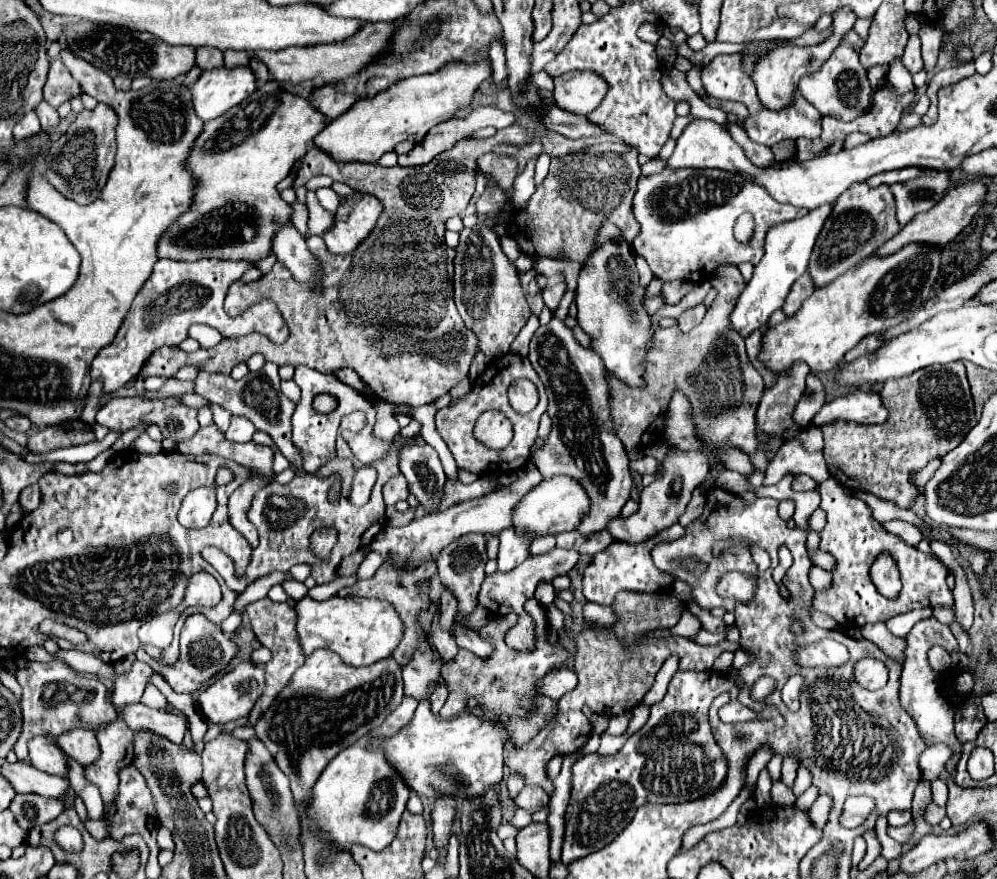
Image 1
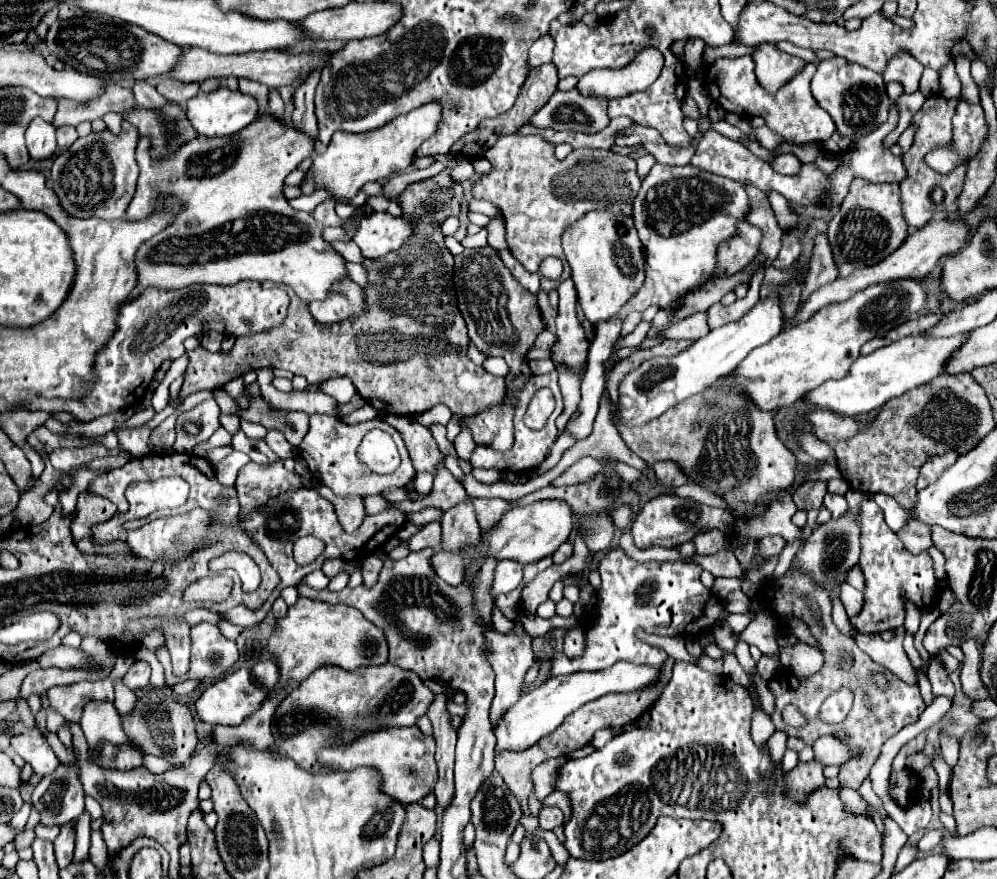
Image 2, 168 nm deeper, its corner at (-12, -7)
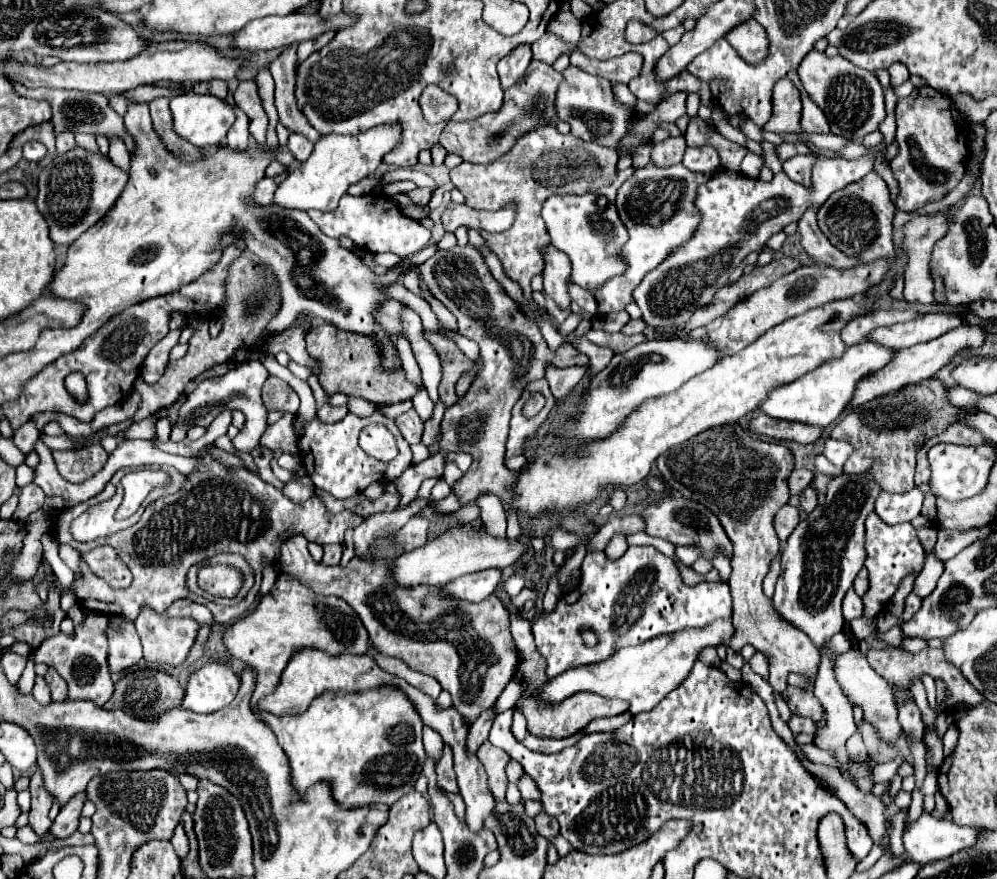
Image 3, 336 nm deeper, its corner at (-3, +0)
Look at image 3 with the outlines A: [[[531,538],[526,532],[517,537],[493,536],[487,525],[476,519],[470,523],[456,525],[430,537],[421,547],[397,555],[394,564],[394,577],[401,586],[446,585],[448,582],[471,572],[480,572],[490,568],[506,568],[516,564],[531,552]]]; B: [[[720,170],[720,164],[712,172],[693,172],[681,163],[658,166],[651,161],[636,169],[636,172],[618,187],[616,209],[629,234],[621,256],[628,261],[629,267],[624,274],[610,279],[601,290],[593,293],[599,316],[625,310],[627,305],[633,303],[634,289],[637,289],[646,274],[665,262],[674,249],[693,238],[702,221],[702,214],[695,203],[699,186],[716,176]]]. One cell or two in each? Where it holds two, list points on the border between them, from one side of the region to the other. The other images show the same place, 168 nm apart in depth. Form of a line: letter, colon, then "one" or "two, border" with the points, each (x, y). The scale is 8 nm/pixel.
A: one
B: one

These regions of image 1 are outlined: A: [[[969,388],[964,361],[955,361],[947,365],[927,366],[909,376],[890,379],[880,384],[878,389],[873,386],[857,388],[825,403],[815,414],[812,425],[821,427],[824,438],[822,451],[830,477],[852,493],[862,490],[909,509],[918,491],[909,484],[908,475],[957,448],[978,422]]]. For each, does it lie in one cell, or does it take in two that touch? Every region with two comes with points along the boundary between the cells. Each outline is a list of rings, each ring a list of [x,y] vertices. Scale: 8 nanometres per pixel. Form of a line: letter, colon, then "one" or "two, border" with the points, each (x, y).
A: two, border (878, 388), (879, 397), (887, 408), (883, 422), (866, 424), (837, 419), (821, 427)

